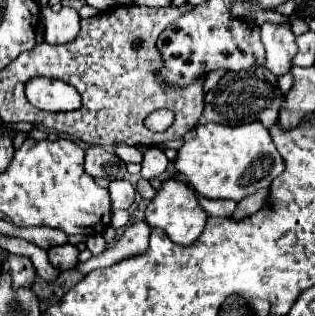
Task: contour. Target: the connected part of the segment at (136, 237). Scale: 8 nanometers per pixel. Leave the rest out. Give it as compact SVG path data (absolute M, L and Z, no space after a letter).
M144 220L134 222L124 230L124 234L120 236L120 240L114 246L108 246L102 254L92 256L88 262L80 262L76 266L76 270L80 270L82 274L88 274L96 268L106 268L110 264L116 264L128 256L142 254L148 248L148 238L150 238L148 222L144 222Z

